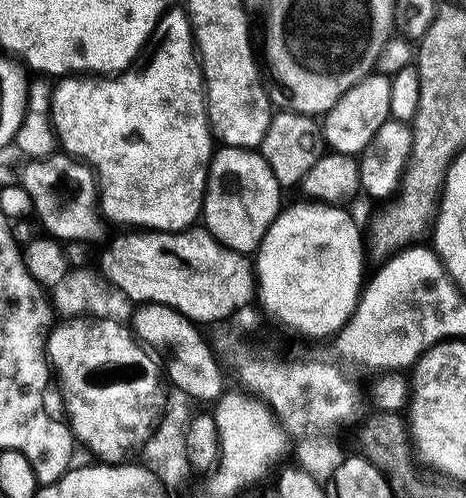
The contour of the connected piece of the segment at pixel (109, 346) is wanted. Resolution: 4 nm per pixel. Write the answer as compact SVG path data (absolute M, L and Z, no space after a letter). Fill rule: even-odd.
M75 316L54 324L49 330L47 356L56 384L57 381L61 384L61 397L65 400L64 416L74 438L80 444L82 441L101 463L119 465L136 458L152 439L165 410L167 389L163 384L163 373L158 362L157 365L153 362L154 354L122 322Z

